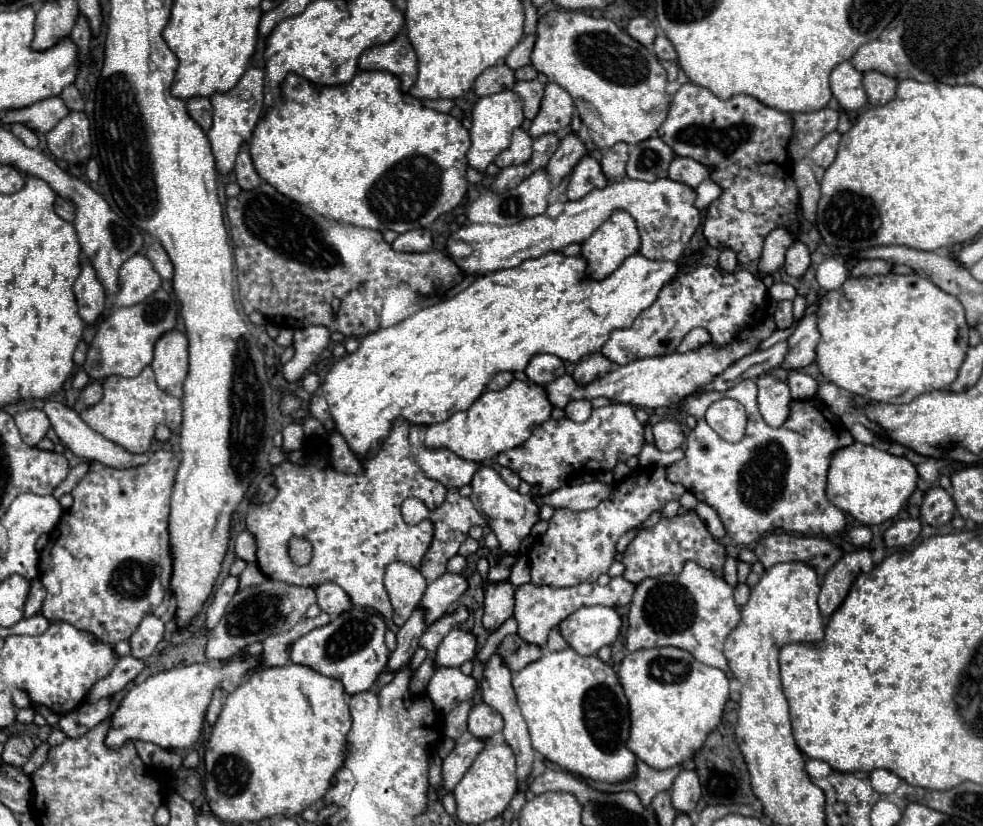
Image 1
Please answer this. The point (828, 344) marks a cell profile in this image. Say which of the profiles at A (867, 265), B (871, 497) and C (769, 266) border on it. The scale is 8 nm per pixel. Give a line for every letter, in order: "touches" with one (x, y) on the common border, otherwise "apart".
A: touches (870, 275)
B: apart
C: apart

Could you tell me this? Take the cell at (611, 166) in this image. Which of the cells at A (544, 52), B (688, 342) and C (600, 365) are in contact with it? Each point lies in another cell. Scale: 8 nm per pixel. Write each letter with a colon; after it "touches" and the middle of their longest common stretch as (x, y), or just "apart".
A: touches (616, 144)
B: apart
C: apart

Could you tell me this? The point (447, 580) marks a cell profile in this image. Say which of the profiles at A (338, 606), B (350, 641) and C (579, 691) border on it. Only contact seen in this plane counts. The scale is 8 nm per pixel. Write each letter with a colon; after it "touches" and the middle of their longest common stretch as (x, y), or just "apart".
A: apart
B: apart
C: apart

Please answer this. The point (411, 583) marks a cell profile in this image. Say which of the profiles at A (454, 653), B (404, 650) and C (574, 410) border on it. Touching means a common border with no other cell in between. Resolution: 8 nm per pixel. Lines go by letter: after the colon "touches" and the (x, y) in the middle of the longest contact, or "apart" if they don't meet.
A: apart
B: touches (407, 619)
C: apart

